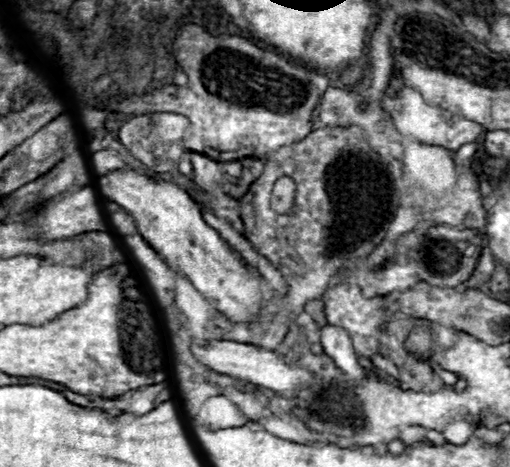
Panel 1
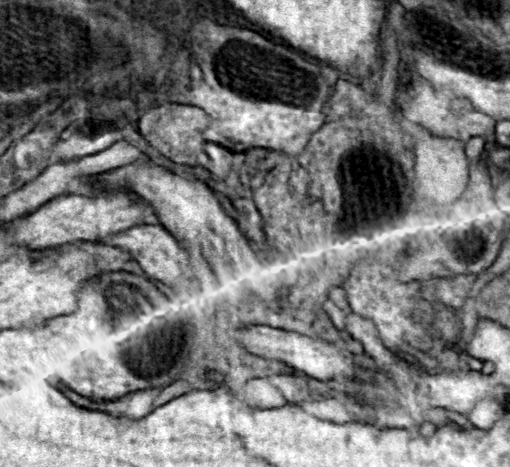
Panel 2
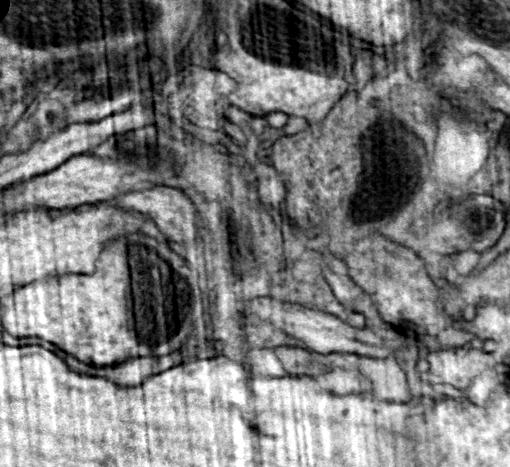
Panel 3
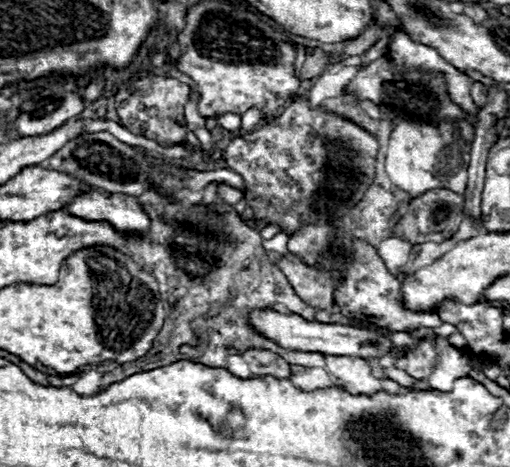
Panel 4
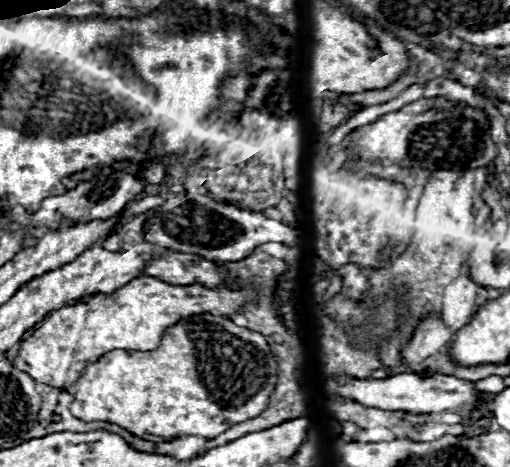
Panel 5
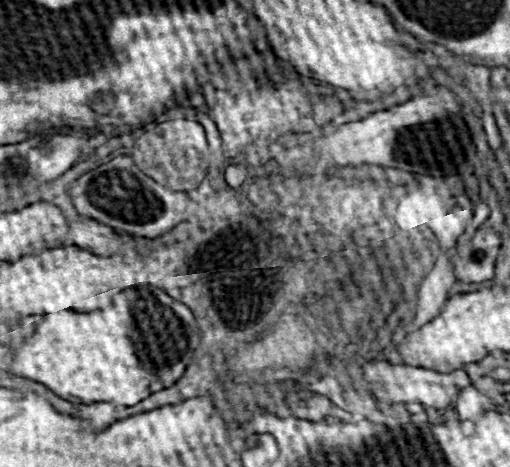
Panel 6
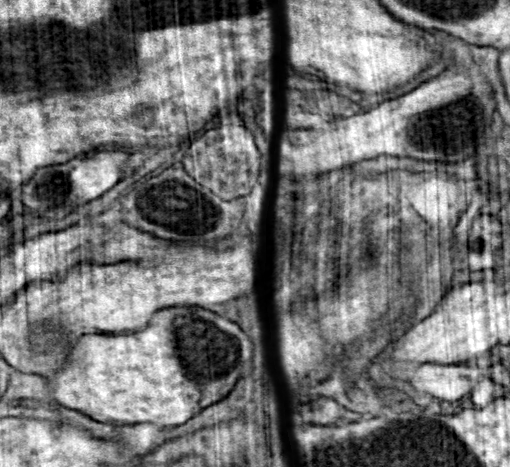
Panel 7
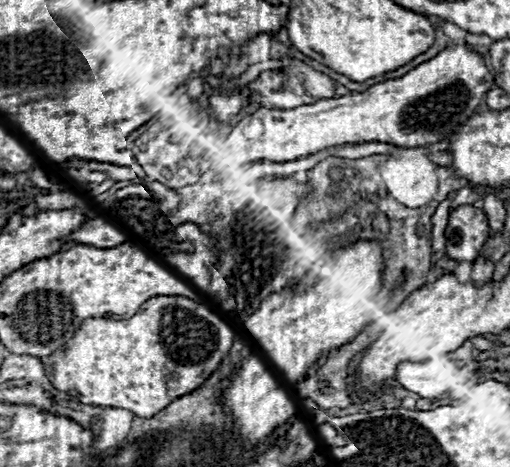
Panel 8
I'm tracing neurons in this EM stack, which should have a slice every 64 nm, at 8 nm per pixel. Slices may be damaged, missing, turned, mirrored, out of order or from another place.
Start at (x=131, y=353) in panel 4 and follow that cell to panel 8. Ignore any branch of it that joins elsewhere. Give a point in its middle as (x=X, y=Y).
(x=140, y=364)

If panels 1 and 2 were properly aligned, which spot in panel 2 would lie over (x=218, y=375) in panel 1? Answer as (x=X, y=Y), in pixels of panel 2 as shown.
(x=254, y=358)

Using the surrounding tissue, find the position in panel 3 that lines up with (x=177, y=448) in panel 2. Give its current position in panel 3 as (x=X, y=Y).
(x=175, y=416)

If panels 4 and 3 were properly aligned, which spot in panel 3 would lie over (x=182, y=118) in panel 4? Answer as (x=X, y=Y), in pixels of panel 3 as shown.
(x=229, y=114)

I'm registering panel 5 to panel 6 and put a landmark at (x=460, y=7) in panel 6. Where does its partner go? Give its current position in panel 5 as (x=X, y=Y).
(x=456, y=11)

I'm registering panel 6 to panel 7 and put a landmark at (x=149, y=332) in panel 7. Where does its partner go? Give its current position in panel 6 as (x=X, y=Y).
(x=113, y=312)

